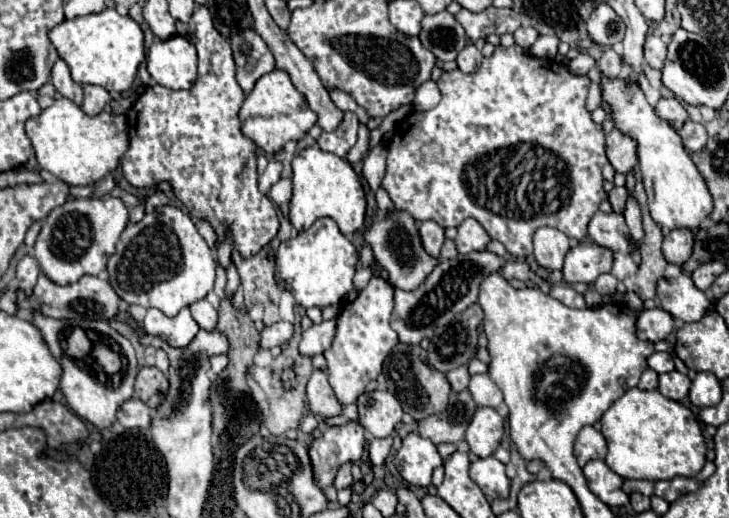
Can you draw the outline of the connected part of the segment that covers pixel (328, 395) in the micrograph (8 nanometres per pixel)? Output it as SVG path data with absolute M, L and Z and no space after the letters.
M315 370L311 380L307 382L307 398L309 408L315 416L337 416L341 412L341 404L337 402L331 386L329 386L327 374L322 370Z

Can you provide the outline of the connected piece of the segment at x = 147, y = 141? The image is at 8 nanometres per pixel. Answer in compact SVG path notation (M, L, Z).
M197 6L189 20L189 36L199 54L199 74L191 90L169 90L159 84L147 86L139 100L127 114L129 126L129 150L121 158L121 168L125 180L135 188L157 188L161 182L169 182L173 194L183 202L193 220L207 220L215 234L217 244L231 240L235 250L243 256L255 256L263 246L267 246L277 230L279 220L271 200L259 192L257 178L239 178L247 164L255 158L255 148L249 138L241 134L241 122L237 112L245 102L245 92L235 80L235 62L227 38L223 38L211 20L207 6Z

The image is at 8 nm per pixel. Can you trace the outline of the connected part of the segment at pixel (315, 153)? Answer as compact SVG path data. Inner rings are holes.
M319 146L301 150L293 160L293 198L289 220L301 232L307 230L317 218L329 216L339 224L339 230L347 236L357 232L365 222L365 192L359 176L345 158L329 154Z

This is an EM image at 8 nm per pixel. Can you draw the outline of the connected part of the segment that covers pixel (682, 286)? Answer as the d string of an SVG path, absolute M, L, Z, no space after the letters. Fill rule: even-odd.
M679 274L677 278L661 278L657 282L657 300L665 312L681 322L701 320L711 306L705 292L697 290L687 274Z

